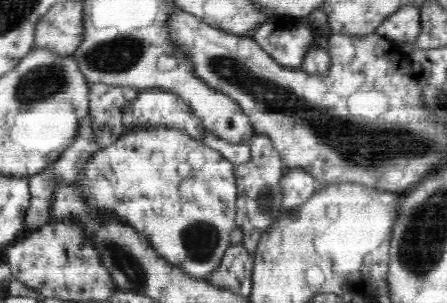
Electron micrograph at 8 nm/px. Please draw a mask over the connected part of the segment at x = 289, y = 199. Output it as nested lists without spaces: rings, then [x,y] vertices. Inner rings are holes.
[[[293,169],[284,173],[279,185],[284,194],[284,210],[291,210],[304,204],[319,187],[316,180],[303,169]]]

